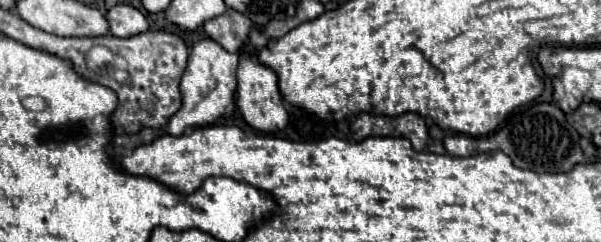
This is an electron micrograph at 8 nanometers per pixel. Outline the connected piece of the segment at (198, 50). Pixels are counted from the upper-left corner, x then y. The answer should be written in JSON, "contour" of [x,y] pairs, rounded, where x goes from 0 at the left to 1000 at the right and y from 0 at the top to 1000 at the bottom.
{"contour":[[[336,161],[319,186],[316,236],[313,236],[313,277],[306,293],[306,318],[300,335],[300,384],[303,384],[303,434],[300,450],[286,475],[280,517],[273,533],[236,533],[233,550],[223,558],[200,558],[186,583],[186,632],[196,640],[213,640],[233,599],[243,599],[256,583],[260,566],[270,558],[286,558],[296,566],[303,541],[316,525],[339,525],[339,517],[356,517],[363,483],[383,475],[389,459],[389,384],[393,384],[393,285],[396,285],[399,227],[379,219],[369,202],[359,169],[353,161]]]}

